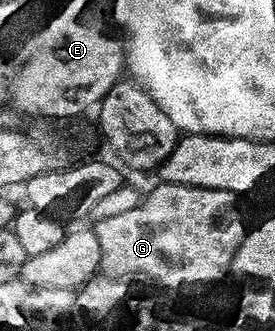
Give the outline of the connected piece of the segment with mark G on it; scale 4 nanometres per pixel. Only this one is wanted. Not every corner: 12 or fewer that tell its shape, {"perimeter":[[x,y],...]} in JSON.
{"perimeter":[[160,181],[94,223],[102,269],[169,290],[232,273],[244,199]]}

